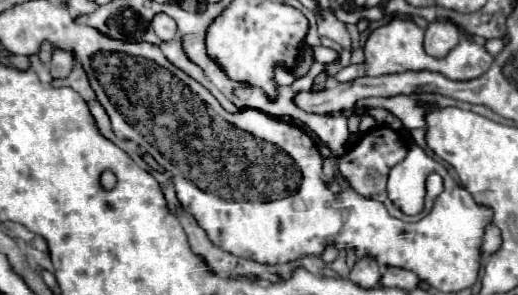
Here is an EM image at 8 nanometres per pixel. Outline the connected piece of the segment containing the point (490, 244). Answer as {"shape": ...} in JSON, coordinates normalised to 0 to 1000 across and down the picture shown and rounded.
{"shape":[[[944,756],[944,763],[936,769],[936,790],[932,790],[932,831],[929,831],[929,851],[932,851],[936,864],[948,864],[952,851],[959,851],[963,824],[967,824],[963,776],[952,769],[952,763]]]}

